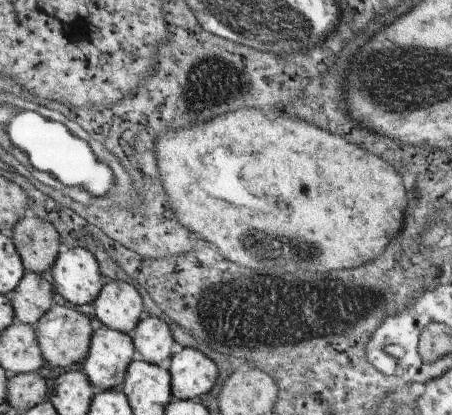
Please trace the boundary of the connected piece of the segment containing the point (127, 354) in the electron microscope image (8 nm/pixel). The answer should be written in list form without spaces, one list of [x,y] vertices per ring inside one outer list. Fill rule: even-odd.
[[[97,326],[83,372],[97,392],[122,388],[127,368],[137,359],[131,334]]]

